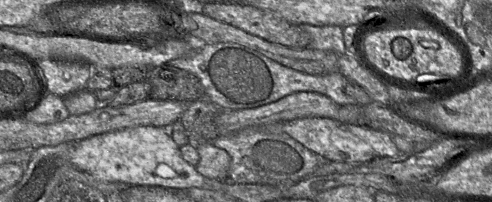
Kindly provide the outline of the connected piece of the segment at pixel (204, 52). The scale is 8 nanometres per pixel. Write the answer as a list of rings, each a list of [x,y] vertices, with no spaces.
[[[237,43],[198,44],[198,50],[193,54],[170,60],[167,64],[196,75],[205,88],[206,98],[213,102],[220,110],[257,108],[297,92],[320,93],[326,95],[339,105],[357,104],[356,99],[348,93],[348,78],[340,72],[322,75],[302,73],[283,66],[263,54]]]

